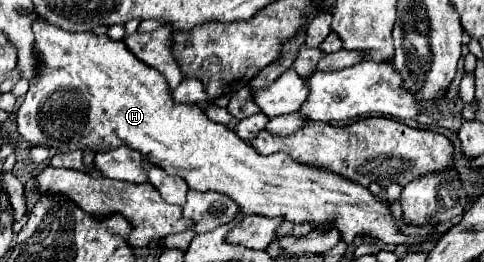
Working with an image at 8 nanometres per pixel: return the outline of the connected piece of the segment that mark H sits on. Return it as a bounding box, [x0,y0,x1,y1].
[17,18,437,246]

